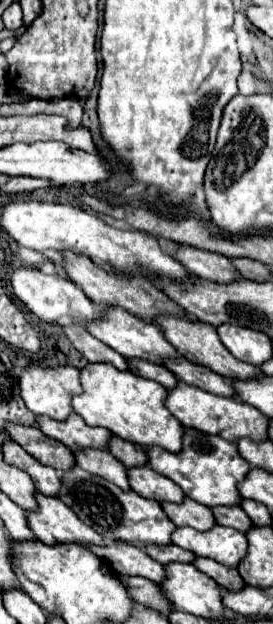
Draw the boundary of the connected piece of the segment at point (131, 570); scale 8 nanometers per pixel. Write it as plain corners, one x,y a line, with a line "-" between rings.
117,544
117,546
101,546
89,548
101,560
113,564
113,570
125,576
143,576
153,582
165,580
165,566
145,554
141,548
133,548
133,544

